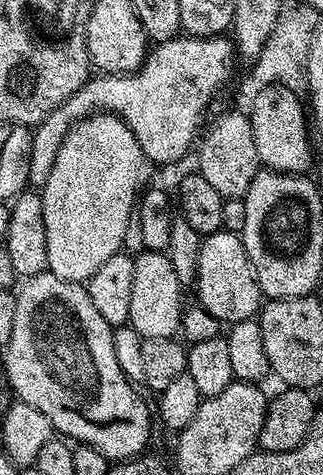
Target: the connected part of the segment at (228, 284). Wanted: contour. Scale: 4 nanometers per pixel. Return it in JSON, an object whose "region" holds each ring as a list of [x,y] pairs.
{"region":[[[223,230],[202,237],[197,288],[197,303],[223,325],[229,326],[241,320],[253,320],[259,315],[264,297],[256,282],[256,274],[252,270],[248,250],[244,250],[244,242],[239,233]]]}

